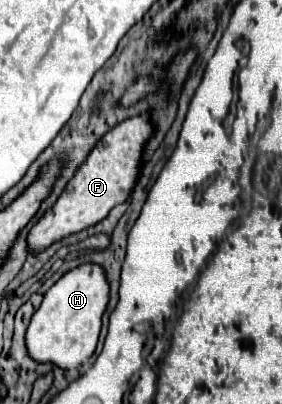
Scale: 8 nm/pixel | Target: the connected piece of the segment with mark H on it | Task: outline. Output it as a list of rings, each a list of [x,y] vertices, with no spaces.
[[[84,264],[64,274],[46,294],[26,330],[26,350],[34,362],[54,364],[62,370],[82,366],[96,350],[102,314],[108,304],[108,282],[96,264]]]

